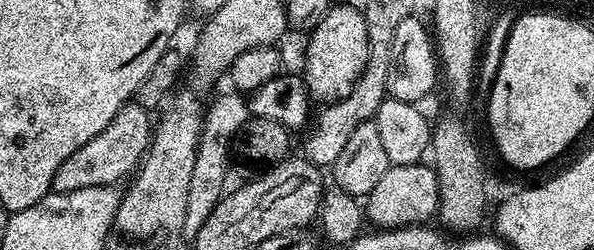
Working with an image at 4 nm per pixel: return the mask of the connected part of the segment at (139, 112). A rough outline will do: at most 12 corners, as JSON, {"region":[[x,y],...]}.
{"region":[[136,100],[56,168],[53,193],[129,179],[151,144]]}

